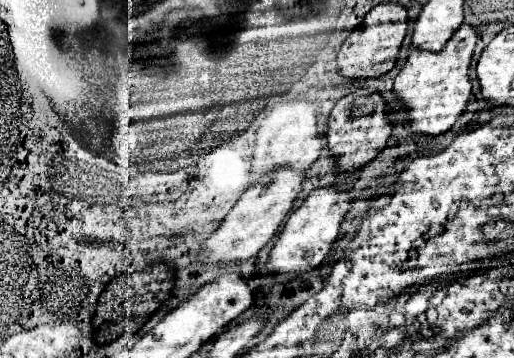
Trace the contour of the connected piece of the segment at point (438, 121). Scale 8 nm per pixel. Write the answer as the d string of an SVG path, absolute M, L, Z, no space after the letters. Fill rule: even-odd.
M463 22L459 30L449 38L447 46L439 52L429 50L411 50L403 70L397 74L393 90L397 98L409 108L409 120L413 124L415 134L443 134L447 132L455 120L465 110L471 96L471 78L469 64L473 56L473 48L477 42L477 32L471 24Z

